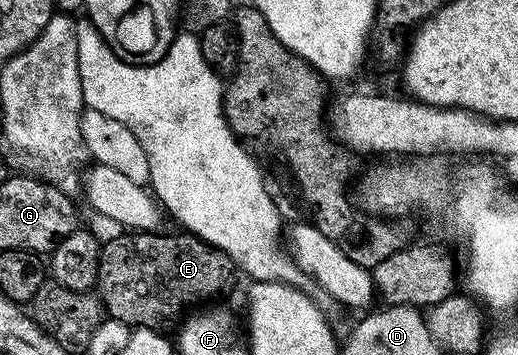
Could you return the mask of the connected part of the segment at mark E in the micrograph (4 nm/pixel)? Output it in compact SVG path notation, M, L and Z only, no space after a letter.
M118 233L122 234L101 243L96 283L103 311L113 321L125 322L131 328L143 326L166 332L169 326L177 327L191 308L214 300L209 298L224 293L234 282L236 267L233 260L195 234Z

